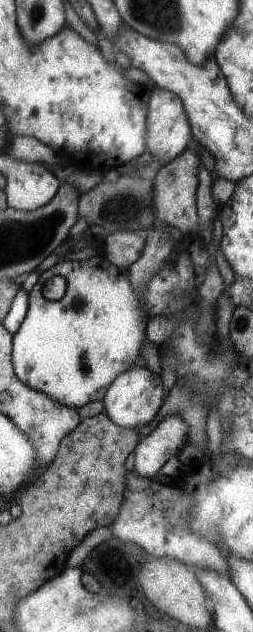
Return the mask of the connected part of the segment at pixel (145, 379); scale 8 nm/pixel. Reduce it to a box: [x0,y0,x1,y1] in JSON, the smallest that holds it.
[103,364,164,428]

